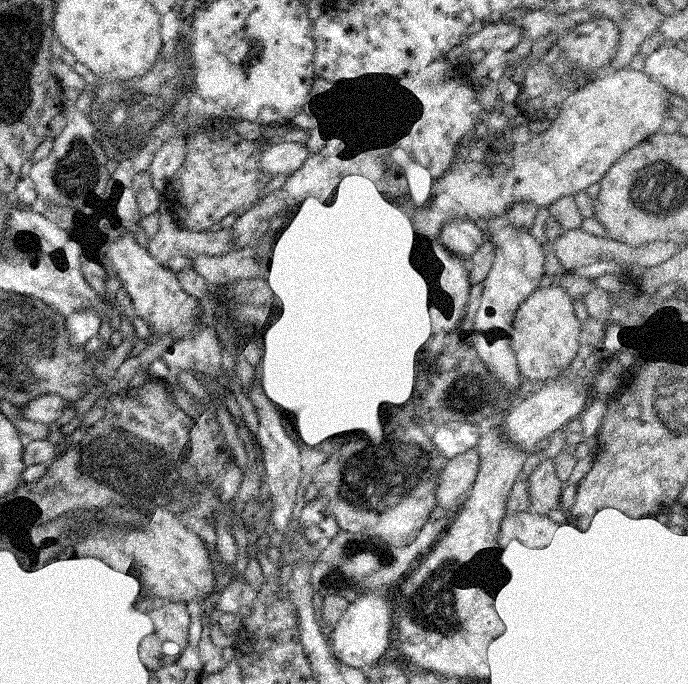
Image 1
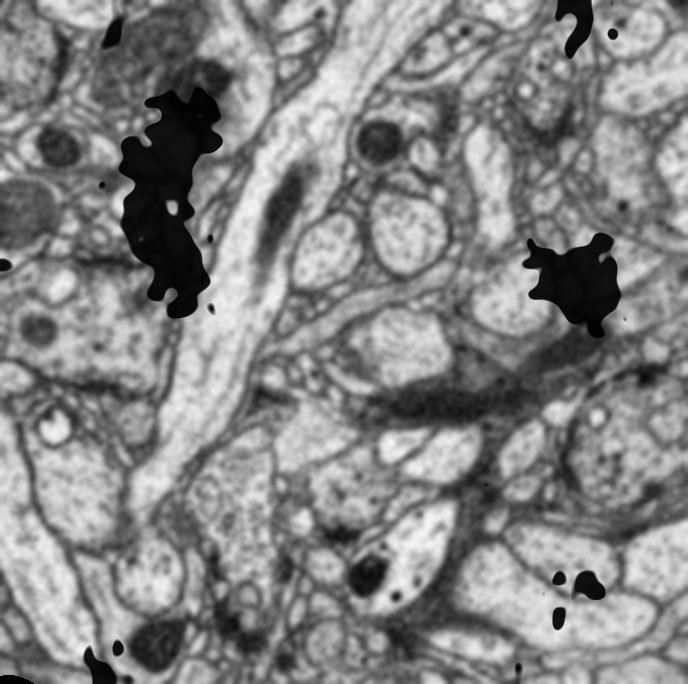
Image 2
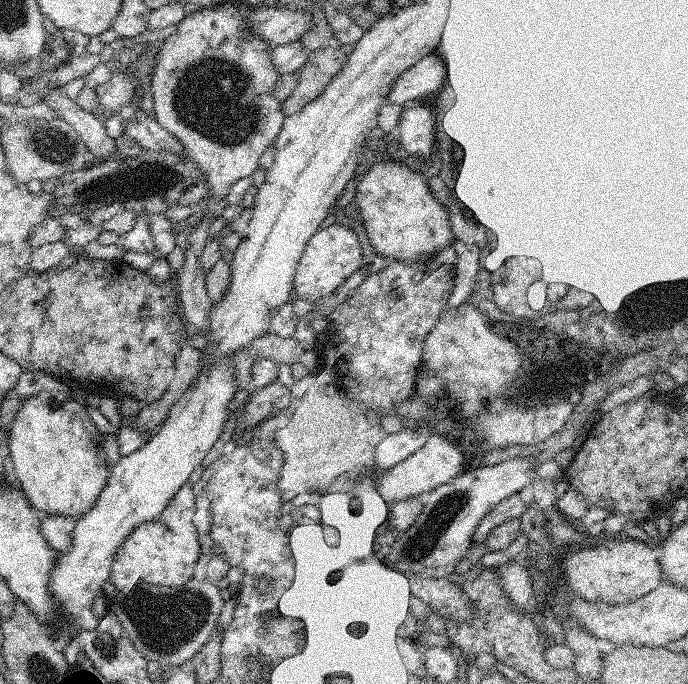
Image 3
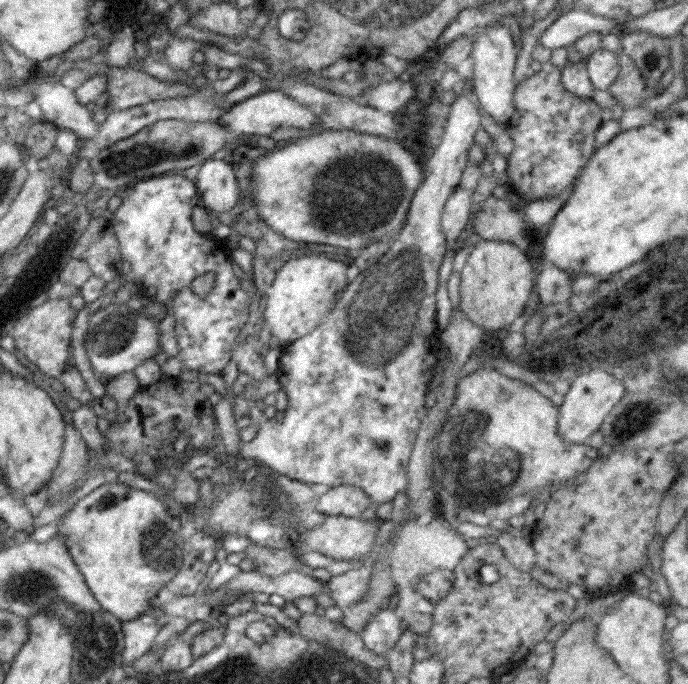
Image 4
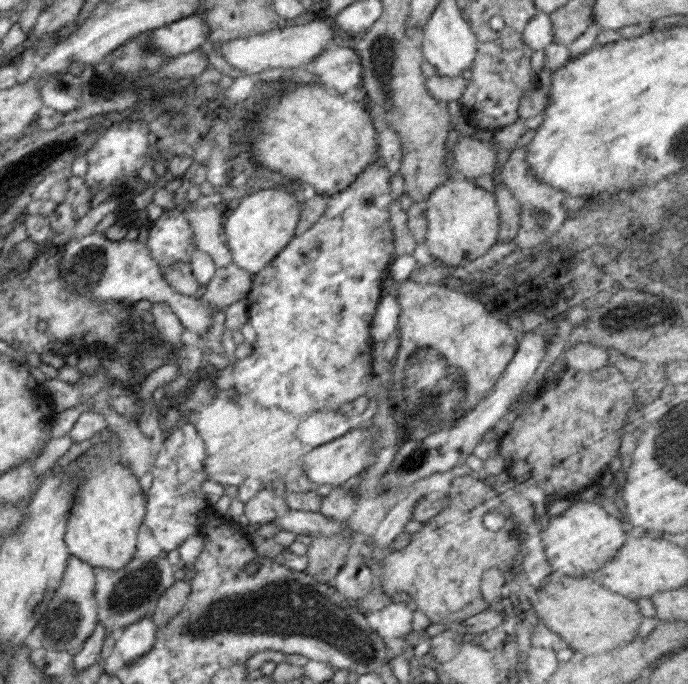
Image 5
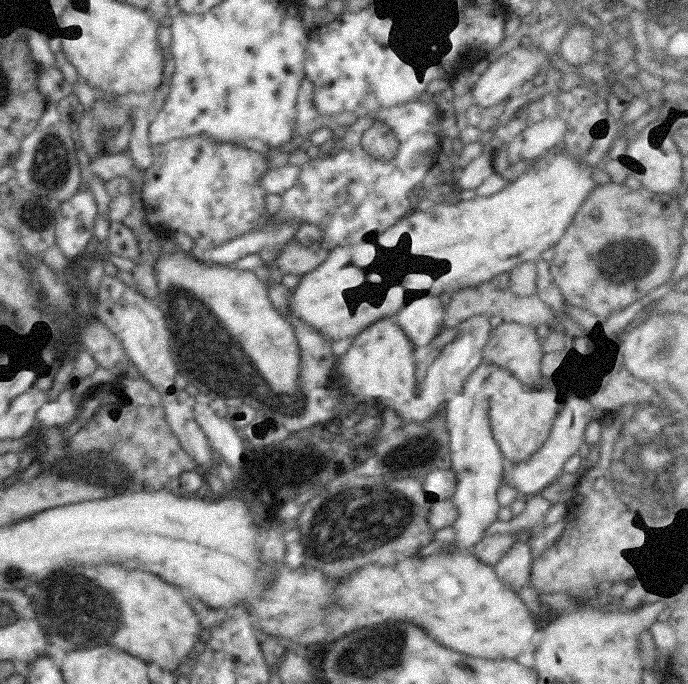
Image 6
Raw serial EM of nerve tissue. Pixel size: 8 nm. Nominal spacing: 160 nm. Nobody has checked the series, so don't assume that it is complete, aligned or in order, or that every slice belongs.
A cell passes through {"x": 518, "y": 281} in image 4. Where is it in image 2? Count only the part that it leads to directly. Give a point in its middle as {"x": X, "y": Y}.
{"x": 516, "y": 298}

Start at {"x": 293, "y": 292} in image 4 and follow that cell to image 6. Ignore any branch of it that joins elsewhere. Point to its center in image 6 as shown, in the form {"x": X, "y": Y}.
{"x": 462, "y": 246}

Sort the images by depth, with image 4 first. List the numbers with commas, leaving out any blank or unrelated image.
4, 5, 3, 2, 1, 6

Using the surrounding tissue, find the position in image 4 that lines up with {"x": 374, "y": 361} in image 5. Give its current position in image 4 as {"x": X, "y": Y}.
{"x": 412, "y": 429}

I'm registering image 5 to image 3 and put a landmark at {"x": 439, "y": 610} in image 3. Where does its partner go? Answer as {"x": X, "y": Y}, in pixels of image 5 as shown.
{"x": 392, "y": 574}

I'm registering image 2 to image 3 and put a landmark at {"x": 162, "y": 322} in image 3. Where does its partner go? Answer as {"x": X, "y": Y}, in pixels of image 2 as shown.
{"x": 153, "y": 319}

